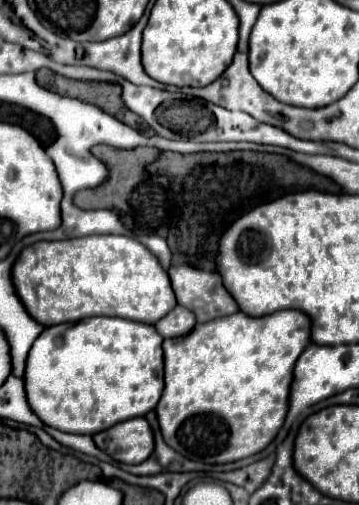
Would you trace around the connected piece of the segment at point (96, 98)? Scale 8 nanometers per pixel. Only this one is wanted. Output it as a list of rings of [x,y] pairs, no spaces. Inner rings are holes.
[[[41,69],[37,73],[37,83],[41,87],[47,87],[51,91],[57,91],[67,97],[75,97],[87,103],[93,103],[101,107],[105,113],[111,113],[115,119],[129,123],[133,129],[139,129],[143,135],[155,135],[155,131],[135,113],[131,113],[123,99],[121,99],[121,87],[115,83],[103,83],[103,81],[75,81],[67,79],[63,75],[53,73],[51,69]]]

